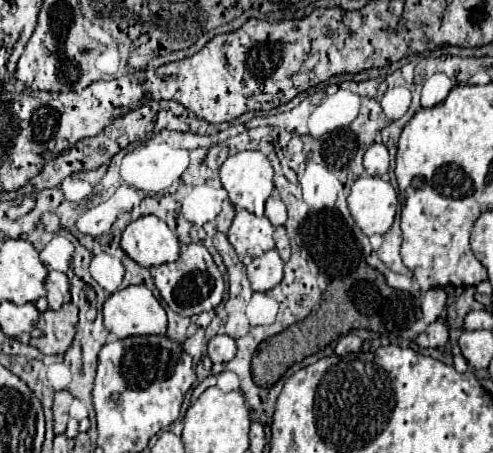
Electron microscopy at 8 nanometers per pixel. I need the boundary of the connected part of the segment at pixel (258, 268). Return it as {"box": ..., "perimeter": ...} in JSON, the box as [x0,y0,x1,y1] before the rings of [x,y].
{"box":[247,250,283,292],"perimeter":[[[269,250],[259,258],[253,258],[247,266],[247,276],[253,292],[267,292],[283,280],[283,260],[277,250]]]}

